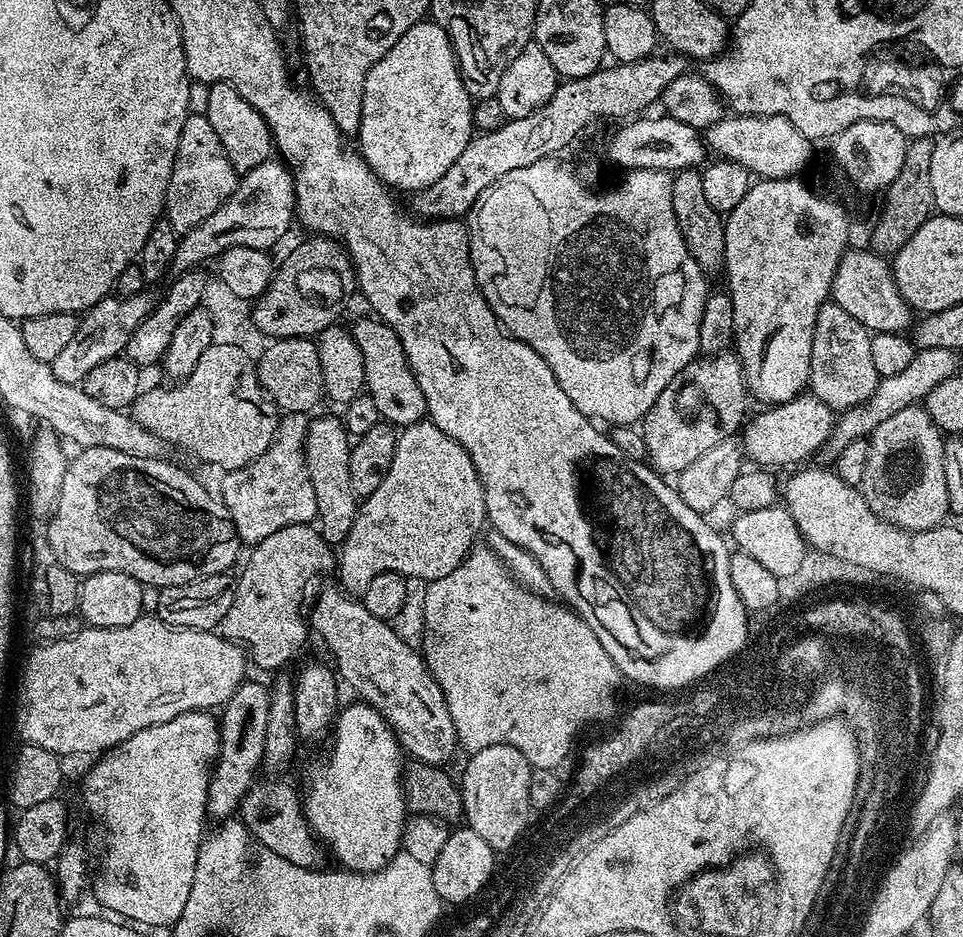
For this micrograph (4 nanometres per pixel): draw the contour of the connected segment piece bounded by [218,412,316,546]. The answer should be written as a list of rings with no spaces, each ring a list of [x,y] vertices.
[[[283,413],[276,425],[276,436],[267,450],[244,468],[221,475],[219,499],[234,522],[236,535],[245,545],[255,546],[286,526],[315,521],[314,486],[304,461],[304,439],[309,423],[305,413]]]

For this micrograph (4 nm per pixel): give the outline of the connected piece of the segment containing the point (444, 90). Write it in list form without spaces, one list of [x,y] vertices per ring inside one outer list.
[[[431,19],[410,26],[398,42],[366,74],[366,90],[362,94],[362,122],[358,133],[358,151],[372,167],[374,174],[397,193],[415,194],[426,186],[434,186],[474,135],[474,101],[466,90],[460,65],[452,51],[452,40]]]

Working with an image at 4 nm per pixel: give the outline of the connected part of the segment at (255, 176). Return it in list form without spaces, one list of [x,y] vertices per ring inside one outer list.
[[[276,158],[262,162],[262,166],[254,166],[254,170],[245,172],[239,177],[234,194],[230,194],[230,198],[226,198],[226,202],[222,206],[218,206],[218,210],[214,210],[214,214],[210,214],[210,218],[206,218],[206,222],[194,226],[194,230],[185,232],[179,237],[170,267],[171,271],[179,274],[199,269],[203,260],[208,260],[211,256],[212,259],[219,257],[221,252],[234,246],[272,250],[272,247],[287,234],[292,220],[294,224],[295,216],[296,183],[292,181],[291,171]]]

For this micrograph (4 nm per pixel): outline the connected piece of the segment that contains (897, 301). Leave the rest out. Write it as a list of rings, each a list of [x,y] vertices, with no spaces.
[[[849,247],[840,259],[840,265],[832,279],[831,303],[842,306],[846,314],[858,318],[858,322],[862,322],[869,333],[903,333],[904,327],[913,323],[914,309],[902,298],[892,277],[891,263],[880,253],[864,248]]]

